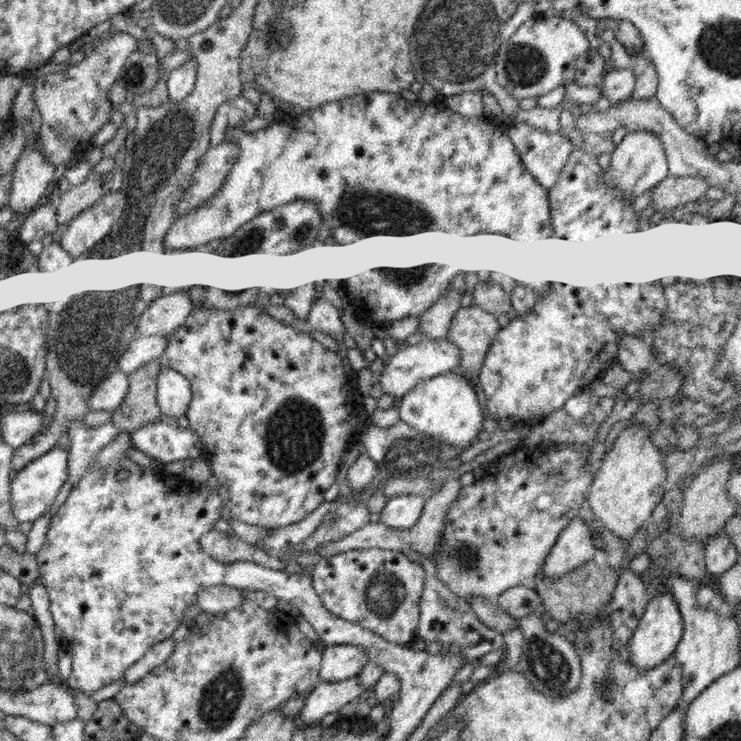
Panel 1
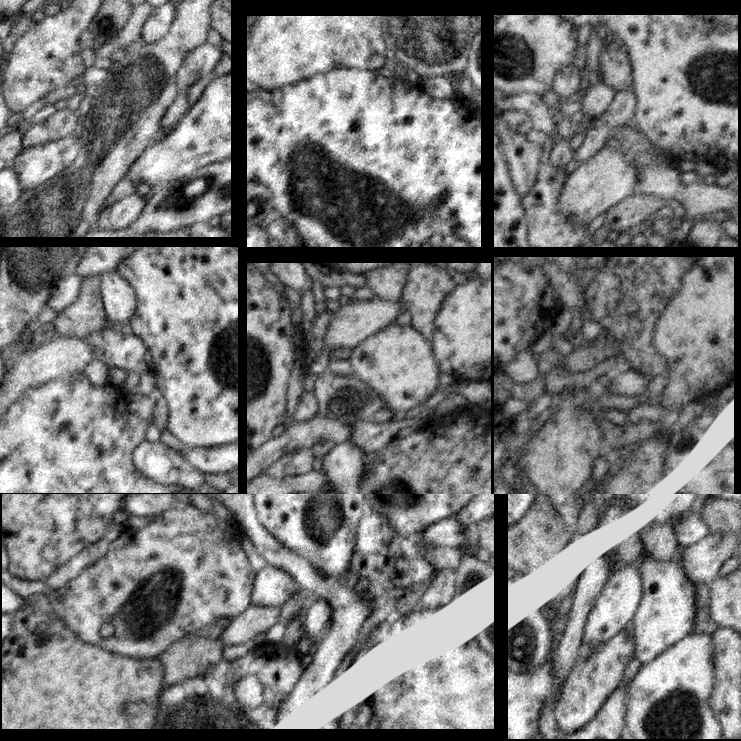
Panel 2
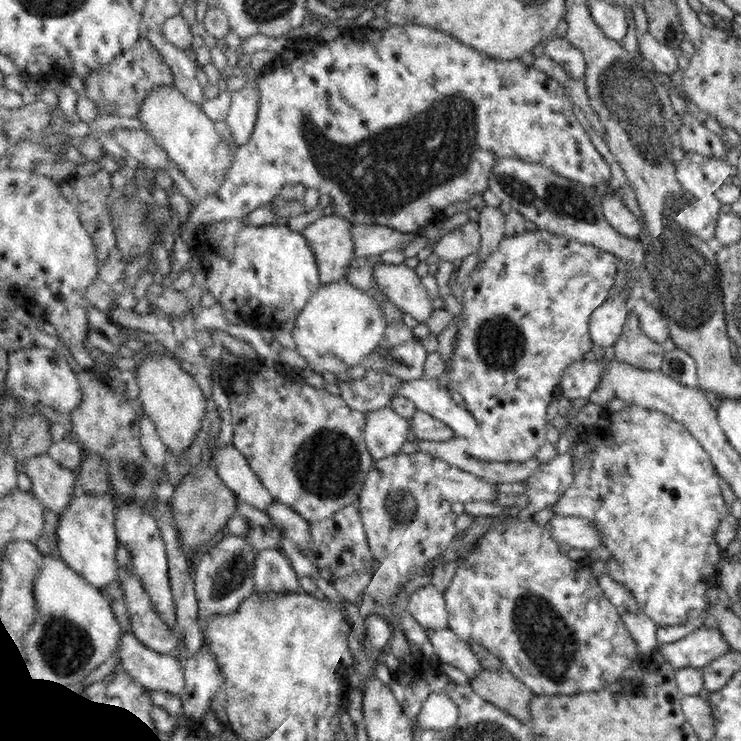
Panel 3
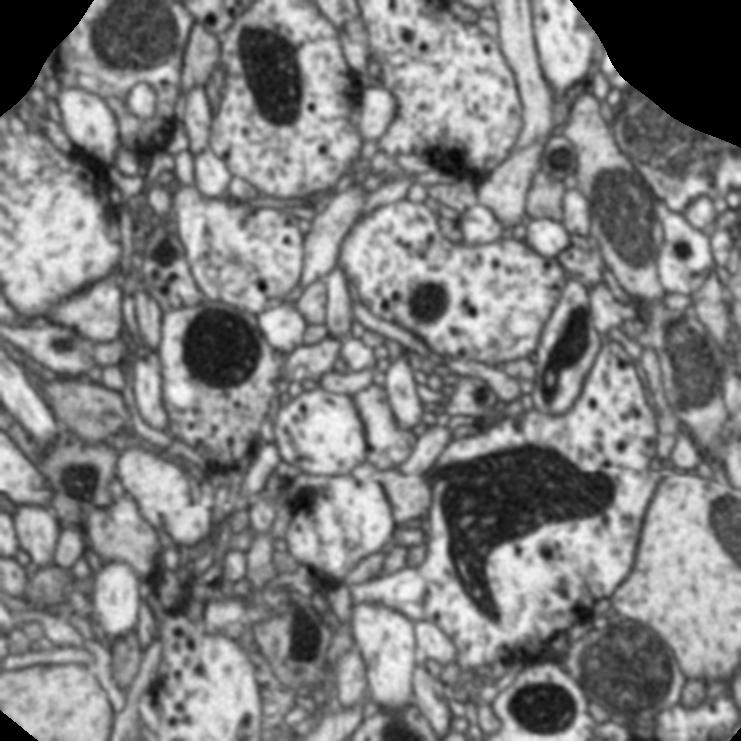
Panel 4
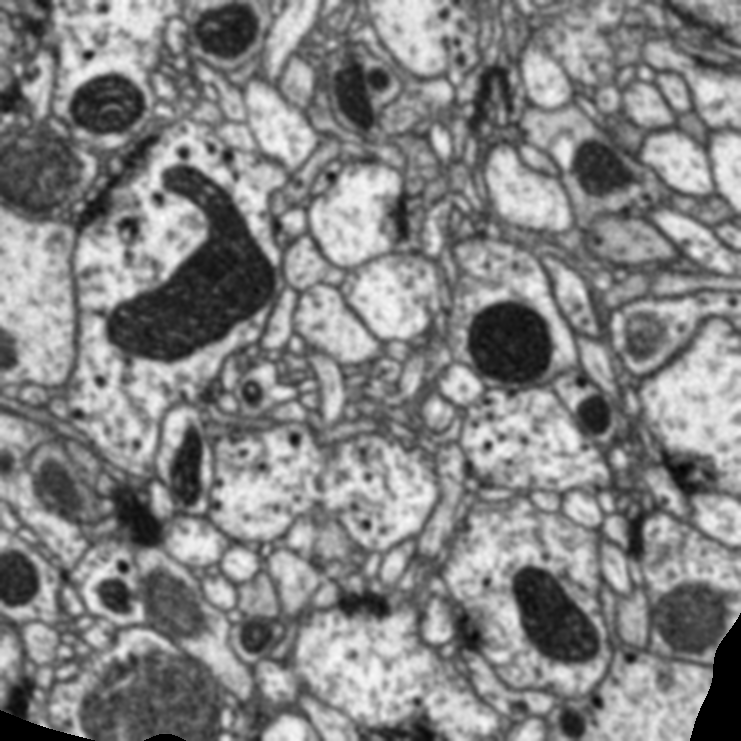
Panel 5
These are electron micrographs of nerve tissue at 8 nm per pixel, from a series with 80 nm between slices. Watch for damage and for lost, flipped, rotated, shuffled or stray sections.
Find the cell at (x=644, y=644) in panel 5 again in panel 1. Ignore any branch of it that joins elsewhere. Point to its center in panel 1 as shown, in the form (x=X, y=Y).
(x=265, y=740)

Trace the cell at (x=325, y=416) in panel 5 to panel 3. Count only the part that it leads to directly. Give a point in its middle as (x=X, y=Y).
(x=399, y=284)

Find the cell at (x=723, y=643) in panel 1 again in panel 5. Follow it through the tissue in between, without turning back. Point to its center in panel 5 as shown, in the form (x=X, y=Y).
(x=682, y=162)

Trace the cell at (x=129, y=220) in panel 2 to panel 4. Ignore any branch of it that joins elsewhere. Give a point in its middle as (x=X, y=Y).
(x=606, y=312)

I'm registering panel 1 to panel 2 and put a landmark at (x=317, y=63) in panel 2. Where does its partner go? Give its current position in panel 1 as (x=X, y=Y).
(x=349, y=87)

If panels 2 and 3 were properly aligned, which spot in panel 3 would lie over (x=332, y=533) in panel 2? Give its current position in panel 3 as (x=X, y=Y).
(x=391, y=521)

